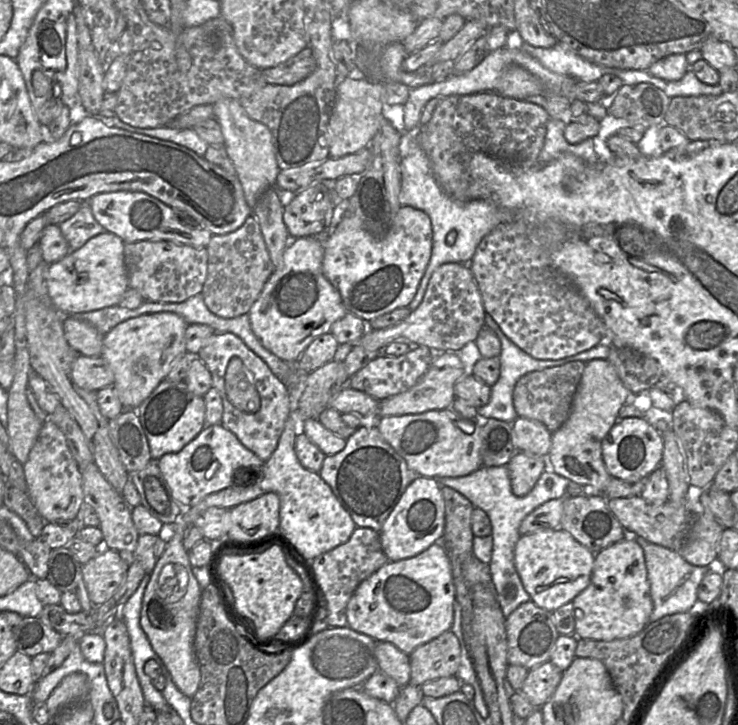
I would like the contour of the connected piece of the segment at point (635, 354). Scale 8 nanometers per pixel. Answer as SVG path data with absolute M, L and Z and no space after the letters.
M610 345L606 360L632 395L649 390L662 376L656 360L631 347Z

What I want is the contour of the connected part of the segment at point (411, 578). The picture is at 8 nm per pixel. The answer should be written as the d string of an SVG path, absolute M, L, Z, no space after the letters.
M436 542L414 557L388 561L361 582L347 604L347 626L376 641L389 642L409 656L416 647L451 630L455 599L451 563L442 543Z

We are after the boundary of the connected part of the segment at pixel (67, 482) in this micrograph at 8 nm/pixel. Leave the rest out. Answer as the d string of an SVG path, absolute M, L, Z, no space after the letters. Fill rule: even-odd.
M53 421L44 422L23 468L27 493L45 522L69 522L76 518L84 503L82 476L64 434Z

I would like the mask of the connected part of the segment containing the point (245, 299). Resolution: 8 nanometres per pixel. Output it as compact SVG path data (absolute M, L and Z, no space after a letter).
M251 215L236 231L225 235L213 235L206 250L208 272L201 293L205 305L220 318L231 319L248 314L274 272L259 222Z

